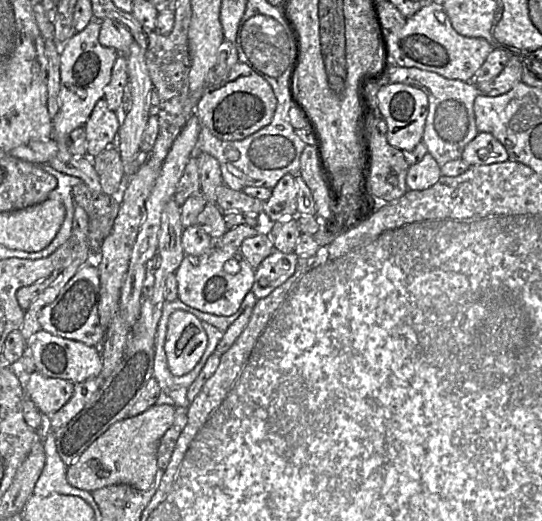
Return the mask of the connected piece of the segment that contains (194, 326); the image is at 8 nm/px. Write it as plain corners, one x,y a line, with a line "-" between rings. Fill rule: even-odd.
175,311
169,318
165,341
168,367
174,376
189,373
200,361
208,343
202,322
193,314

